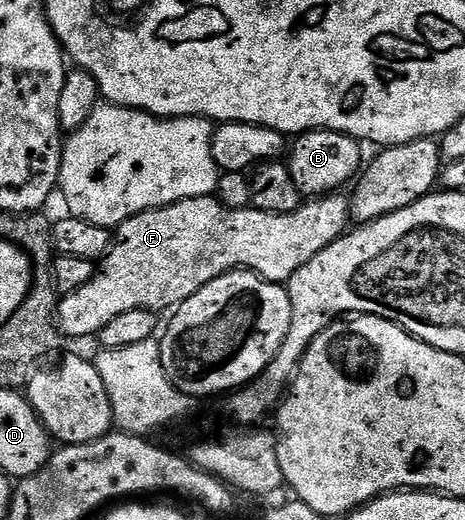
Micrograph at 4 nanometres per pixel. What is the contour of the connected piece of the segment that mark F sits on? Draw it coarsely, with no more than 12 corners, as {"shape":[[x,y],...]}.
{"shape":[[339,192],[269,214],[214,196],[117,227],[59,301],[65,337],[173,311],[239,268],[285,284],[347,233]]}

